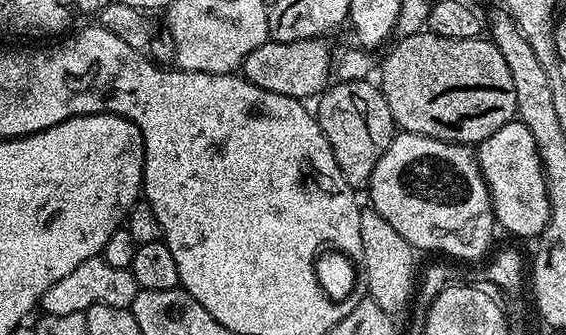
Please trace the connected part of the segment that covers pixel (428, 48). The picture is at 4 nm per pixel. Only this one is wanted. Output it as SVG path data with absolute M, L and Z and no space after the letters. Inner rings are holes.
M423 29L412 36L404 36L399 38L394 48L386 55L386 60L381 60L380 71L382 67L382 83L380 82L380 90L384 101L388 101L388 109L392 113L395 124L403 132L412 135L423 135L424 137L432 137L440 141L448 141L449 143L464 143L467 145L477 145L483 143L488 137L492 137L492 133L496 133L496 129L500 129L505 123L511 122L518 114L518 102L516 101L516 89L512 86L512 72L508 69L508 64L504 62L504 57L500 54L500 49L496 49L496 45L488 37L479 37L476 39L453 39L452 37L440 37L436 33L432 33L428 29Z

